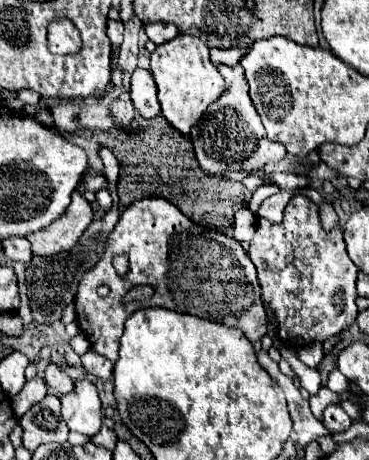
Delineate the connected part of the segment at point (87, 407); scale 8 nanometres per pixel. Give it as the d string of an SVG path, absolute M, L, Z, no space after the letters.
M75 381L75 387L69 395L61 397L63 419L71 431L85 433L89 437L97 435L101 429L101 401L97 387L91 381Z

